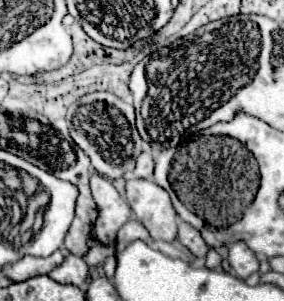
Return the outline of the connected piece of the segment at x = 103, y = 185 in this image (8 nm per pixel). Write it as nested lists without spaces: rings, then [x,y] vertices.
[[[94,173],[90,177],[90,187],[94,201],[98,205],[98,219],[94,221],[94,237],[102,245],[114,245],[118,229],[130,219],[130,207],[106,177]]]

